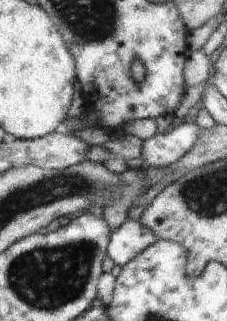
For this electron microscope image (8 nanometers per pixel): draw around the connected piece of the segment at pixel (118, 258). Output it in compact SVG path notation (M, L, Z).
M127 220L112 233L108 256L121 267L132 262L138 254L158 242L154 232L138 221Z

